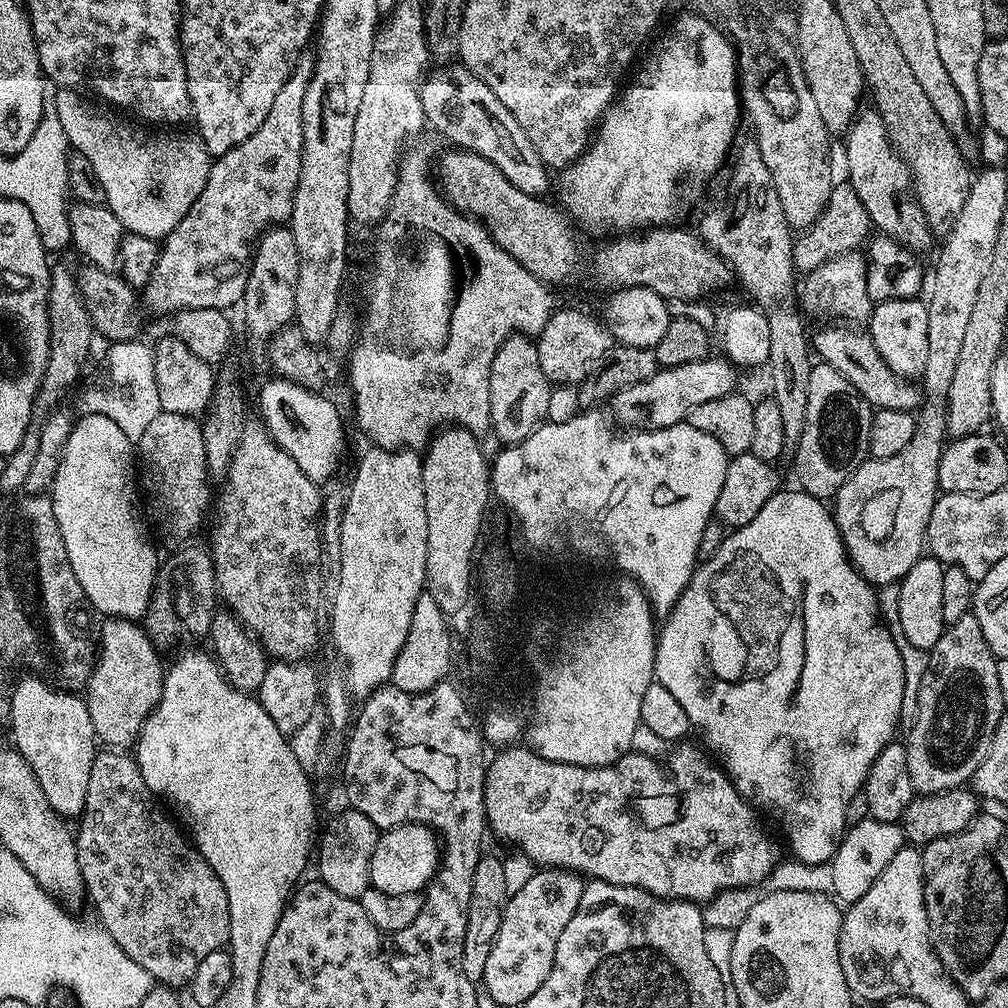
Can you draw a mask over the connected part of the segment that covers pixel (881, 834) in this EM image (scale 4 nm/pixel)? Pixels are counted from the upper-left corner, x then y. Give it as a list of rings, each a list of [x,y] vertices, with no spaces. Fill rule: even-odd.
[[[867,818],[851,825],[845,831],[836,848],[836,854],[830,861],[834,870],[831,895],[844,906],[858,902],[858,898],[862,898],[862,894],[866,894],[866,890],[874,886],[878,874],[886,870],[890,858],[894,858],[894,854],[898,854],[898,850],[905,847],[905,844],[904,830],[899,823],[878,822]]]

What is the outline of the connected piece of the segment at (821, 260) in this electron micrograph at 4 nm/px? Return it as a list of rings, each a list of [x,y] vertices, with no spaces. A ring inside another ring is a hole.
[[[837,183],[826,202],[824,213],[809,228],[803,229],[795,237],[792,245],[792,261],[796,263],[797,273],[813,272],[826,262],[844,255],[845,252],[857,251],[869,239],[872,231],[870,214],[866,212],[866,206],[862,206],[851,184]]]

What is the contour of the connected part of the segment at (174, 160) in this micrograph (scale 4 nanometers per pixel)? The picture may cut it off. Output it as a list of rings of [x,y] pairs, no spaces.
[[[74,88],[57,91],[58,118],[62,121],[62,130],[66,130],[69,145],[94,166],[98,182],[102,182],[106,190],[106,207],[114,213],[118,222],[122,222],[125,230],[159,241],[172,233],[182,218],[186,218],[190,206],[194,206],[198,194],[202,194],[202,186],[206,186],[206,178],[212,169],[213,157],[208,155],[199,135],[187,136],[184,130],[149,130],[131,119],[115,120],[111,111],[99,112],[91,102],[87,95]]]

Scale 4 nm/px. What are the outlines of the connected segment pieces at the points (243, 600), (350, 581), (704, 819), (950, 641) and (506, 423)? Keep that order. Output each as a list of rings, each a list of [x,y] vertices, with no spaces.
[[[249,423],[244,432],[240,435],[240,440],[236,444],[236,453],[232,455],[230,466],[226,469],[228,481],[224,484],[224,489],[220,492],[220,497],[216,500],[216,525],[212,528],[212,540],[210,539],[210,551],[214,570],[216,571],[216,590],[221,601],[226,603],[227,611],[234,613],[240,619],[241,624],[260,641],[269,657],[276,660],[302,660],[307,661],[308,656],[316,652],[316,647],[320,644],[320,556],[322,557],[322,541],[320,539],[320,525],[318,521],[322,516],[322,491],[321,485],[317,481],[306,478],[302,474],[298,462],[286,454],[272,440],[272,435],[263,423]]]
[[[369,447],[369,452],[356,464],[356,473],[352,476],[352,485],[346,491],[344,513],[340,519],[340,577],[336,580],[336,597],[332,600],[332,644],[336,647],[338,655],[344,659],[344,668],[348,671],[346,683],[349,693],[356,698],[366,698],[375,688],[389,683],[394,670],[394,662],[398,658],[398,650],[402,650],[402,642],[406,642],[406,636],[410,634],[410,618],[414,618],[414,606],[418,598],[425,595],[426,580],[426,503],[425,491],[422,486],[421,453],[411,448],[377,448]]]
[[[508,746],[496,757],[489,759],[484,774],[484,818],[487,827],[500,840],[521,848],[536,866],[545,868],[567,868],[569,872],[583,874],[593,880],[605,880],[618,886],[634,886],[646,890],[650,894],[660,896],[663,900],[690,900],[693,902],[707,902],[716,897],[720,892],[731,888],[750,888],[760,886],[767,881],[771,872],[776,869],[782,859],[780,848],[768,837],[766,829],[760,825],[761,817],[757,815],[751,804],[740,795],[723,767],[717,766],[703,751],[696,748],[680,748],[672,757],[669,755],[668,773],[659,768],[657,761],[640,752],[630,751],[618,762],[605,768],[583,768],[573,764],[559,764],[544,760],[532,751],[531,747]]]
[[[975,614],[947,625],[937,644],[931,648],[929,666],[918,689],[916,717],[907,729],[906,739],[906,766],[910,766],[910,782],[917,793],[949,792],[952,788],[967,785],[975,777],[982,758],[986,758],[986,750],[990,750],[994,730],[1006,714],[999,667],[996,655],[990,646],[986,646],[986,638],[982,638],[982,626],[978,626]]]
[[[519,334],[508,336],[506,342],[494,354],[494,362],[490,366],[490,414],[492,415],[491,431],[501,441],[501,445],[520,444],[534,430],[549,419],[548,411],[552,408],[552,392],[554,386],[542,374],[542,366],[538,363],[536,341],[531,336]]]

